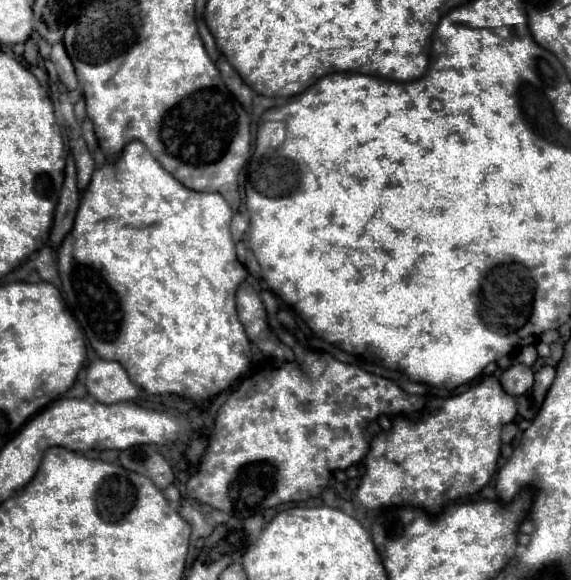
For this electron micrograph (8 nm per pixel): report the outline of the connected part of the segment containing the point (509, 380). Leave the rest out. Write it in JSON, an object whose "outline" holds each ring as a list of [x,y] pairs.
{"outline":[[[512,365],[512,367],[504,369],[500,383],[506,387],[506,391],[510,395],[522,395],[534,383],[534,369],[526,367],[526,365]]]}

